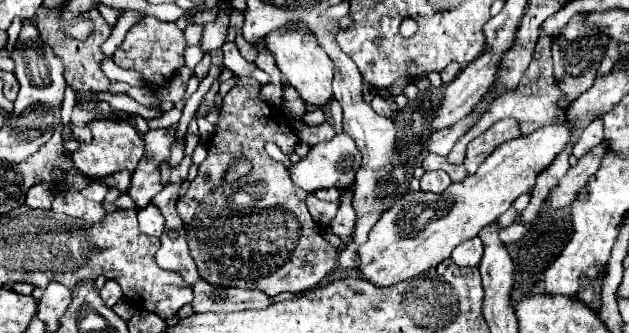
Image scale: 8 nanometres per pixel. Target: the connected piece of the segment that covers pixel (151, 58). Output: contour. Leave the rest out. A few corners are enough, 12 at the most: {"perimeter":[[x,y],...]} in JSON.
{"perimeter":[[144,16],[112,58],[160,88],[184,66],[184,32]]}

